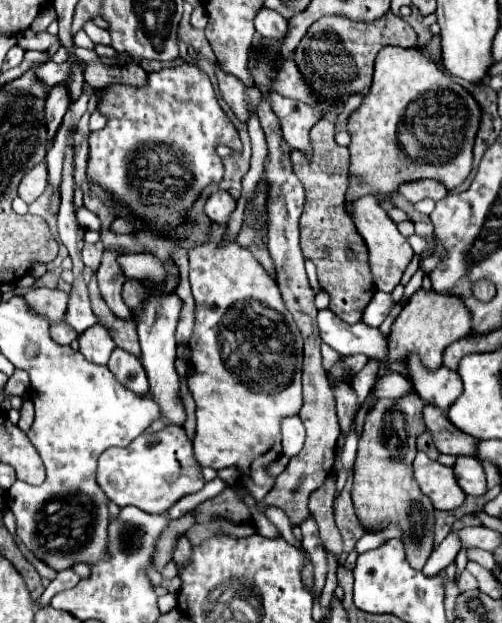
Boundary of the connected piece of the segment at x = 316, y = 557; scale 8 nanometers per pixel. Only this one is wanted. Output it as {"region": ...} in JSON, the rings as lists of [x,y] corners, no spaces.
{"region":[[[312,514],[300,524],[300,528],[302,528],[302,546],[310,554],[312,564],[314,564],[314,572],[316,572],[314,588],[318,594],[318,592],[322,592],[326,576],[328,576],[328,552],[318,536],[318,524],[316,524],[316,518]]]}

